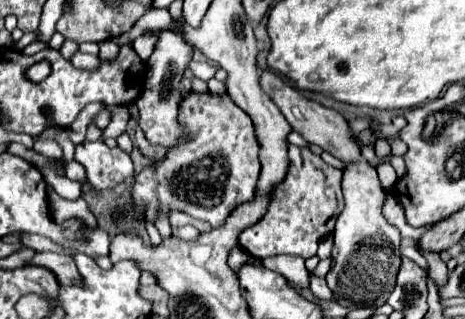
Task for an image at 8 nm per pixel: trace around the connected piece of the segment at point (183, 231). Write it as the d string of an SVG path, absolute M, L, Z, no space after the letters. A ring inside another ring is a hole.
M179 226L179 228L173 228L173 236L179 236L179 238L183 238L183 240L195 242L197 236L199 236L199 230L193 228L193 226Z

